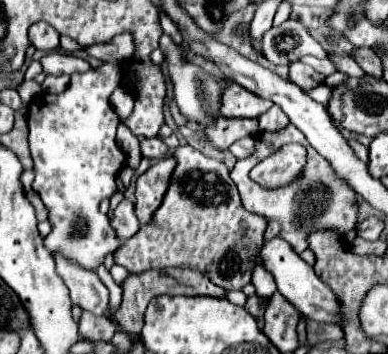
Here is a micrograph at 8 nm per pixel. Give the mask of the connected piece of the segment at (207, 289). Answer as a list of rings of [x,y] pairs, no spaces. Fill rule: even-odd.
[[[150,270],[144,274],[130,274],[122,286],[122,306],[120,310],[114,314],[114,320],[128,332],[140,332],[142,324],[144,324],[144,310],[148,306],[148,302],[154,296],[160,294],[182,294],[182,296],[214,296],[214,298],[224,298],[226,290],[218,288],[216,284],[212,284],[206,276],[200,276],[200,272],[196,270]]]

